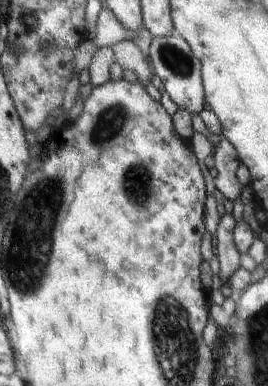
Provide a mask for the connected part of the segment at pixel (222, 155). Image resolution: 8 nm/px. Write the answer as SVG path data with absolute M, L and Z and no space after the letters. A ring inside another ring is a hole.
M223 135L216 137L214 140L214 166L217 173L215 178L211 178L210 184L220 190L228 200L236 200L241 193L242 185L236 177L236 170L240 163L236 148L232 146L230 140Z

